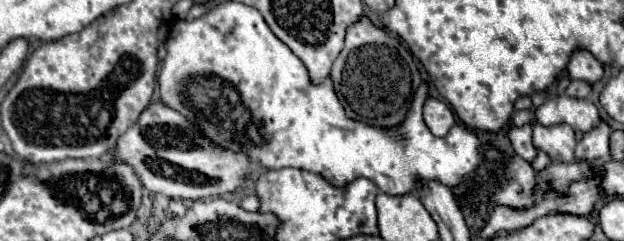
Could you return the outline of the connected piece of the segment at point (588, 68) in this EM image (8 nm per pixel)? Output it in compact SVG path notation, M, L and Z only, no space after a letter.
M578 50L572 54L572 60L568 62L568 74L572 80L584 80L594 86L602 78L604 70L602 64L590 52Z

